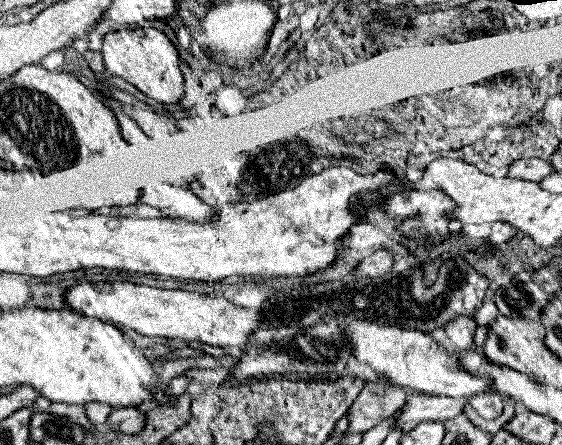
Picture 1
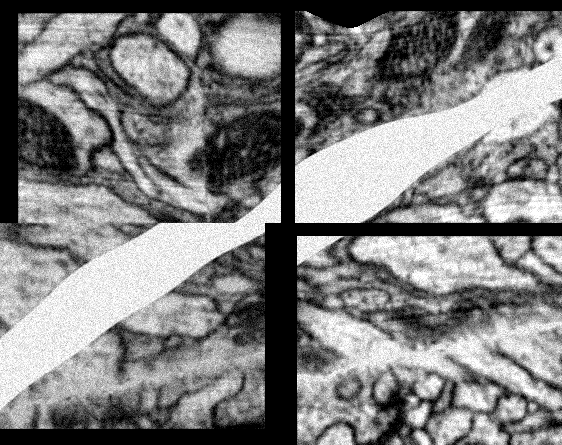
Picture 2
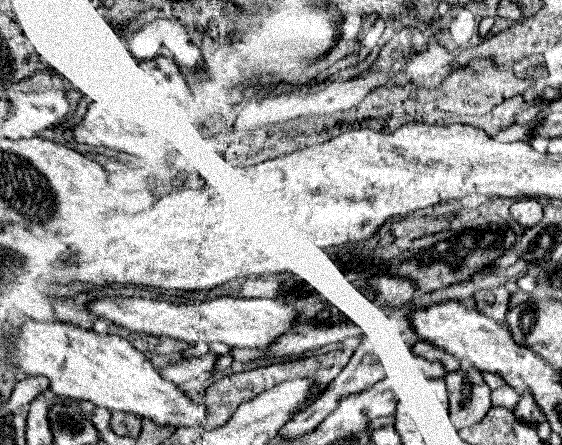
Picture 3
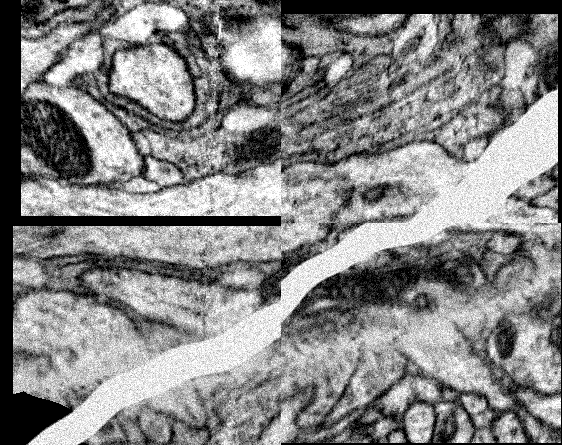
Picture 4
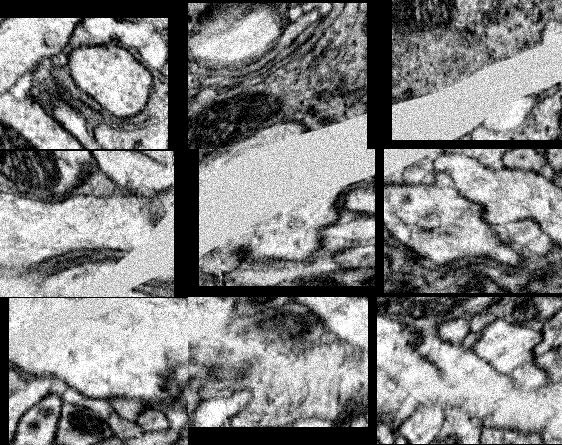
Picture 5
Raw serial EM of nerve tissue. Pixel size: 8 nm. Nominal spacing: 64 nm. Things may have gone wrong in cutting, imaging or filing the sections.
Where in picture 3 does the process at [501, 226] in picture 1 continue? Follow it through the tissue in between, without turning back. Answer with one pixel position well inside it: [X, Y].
[528, 213]

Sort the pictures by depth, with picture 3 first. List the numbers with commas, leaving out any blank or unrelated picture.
3, 4, 1, 5, 2

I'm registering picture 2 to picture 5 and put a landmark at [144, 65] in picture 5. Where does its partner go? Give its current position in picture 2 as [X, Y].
[178, 59]

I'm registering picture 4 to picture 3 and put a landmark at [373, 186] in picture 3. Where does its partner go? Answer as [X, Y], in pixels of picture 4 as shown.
[319, 214]

